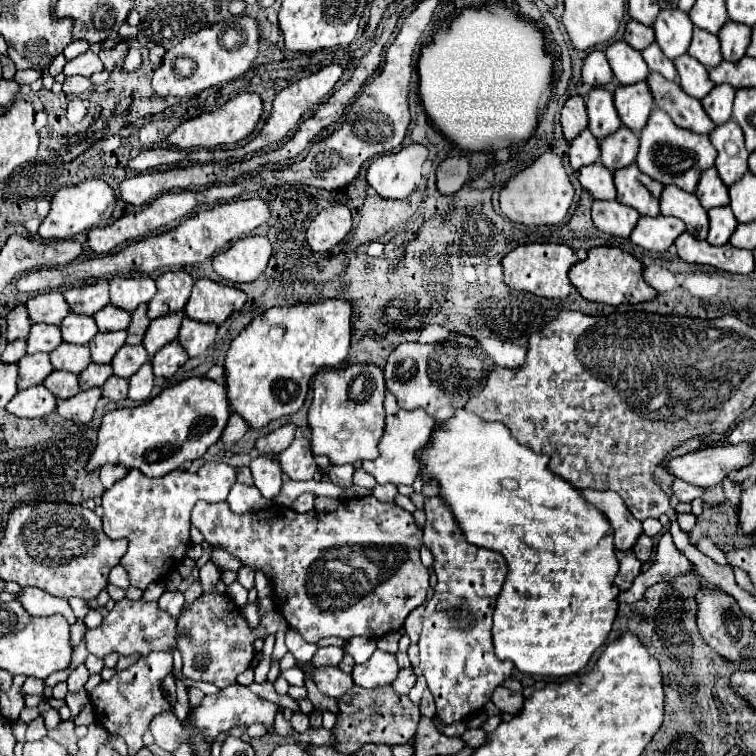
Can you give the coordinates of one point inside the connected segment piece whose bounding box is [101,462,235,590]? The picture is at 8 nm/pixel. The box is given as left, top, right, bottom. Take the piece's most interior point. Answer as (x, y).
(154, 513)

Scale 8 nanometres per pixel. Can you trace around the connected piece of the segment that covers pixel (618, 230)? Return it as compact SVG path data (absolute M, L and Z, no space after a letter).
M595 200L593 202L593 222L605 234L629 238L637 220L639 220L639 212L635 208L619 204L617 200L613 202Z

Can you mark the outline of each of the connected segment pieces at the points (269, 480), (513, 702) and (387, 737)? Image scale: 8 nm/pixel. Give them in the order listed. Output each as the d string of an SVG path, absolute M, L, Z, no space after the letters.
M257 456L251 460L249 468L253 472L253 480L259 492L267 500L273 500L281 490L281 466L267 456Z
M499 686L491 694L491 702L501 712L519 712L523 708L523 694L521 692L511 692L509 688Z
M353 686L343 698L339 698L339 718L333 728L335 748L343 754L355 754L363 744L405 744L413 738L419 724L419 708L409 700L409 696L399 696L393 686L381 688L361 688Z

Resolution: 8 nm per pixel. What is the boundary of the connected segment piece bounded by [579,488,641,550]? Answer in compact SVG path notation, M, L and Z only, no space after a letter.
M579 490L581 496L591 502L591 506L595 506L597 510L601 510L611 528L615 530L615 548L617 550L627 550L633 548L637 536L641 534L641 522L635 520L631 516L631 512L627 510L627 506L623 504L621 496L617 492L599 492L599 490Z

